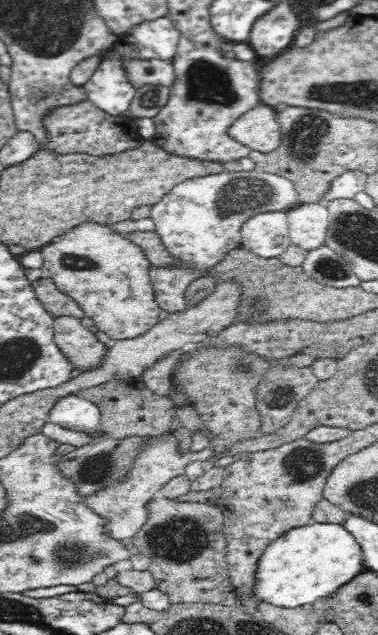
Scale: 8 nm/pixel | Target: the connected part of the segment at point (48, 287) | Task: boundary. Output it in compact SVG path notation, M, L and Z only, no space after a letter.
M42 276L41 279L30 282L32 290L36 293L36 300L44 305L44 309L53 317L84 318L84 312L78 308L76 301L71 300L64 293L58 292L53 286L50 276Z

